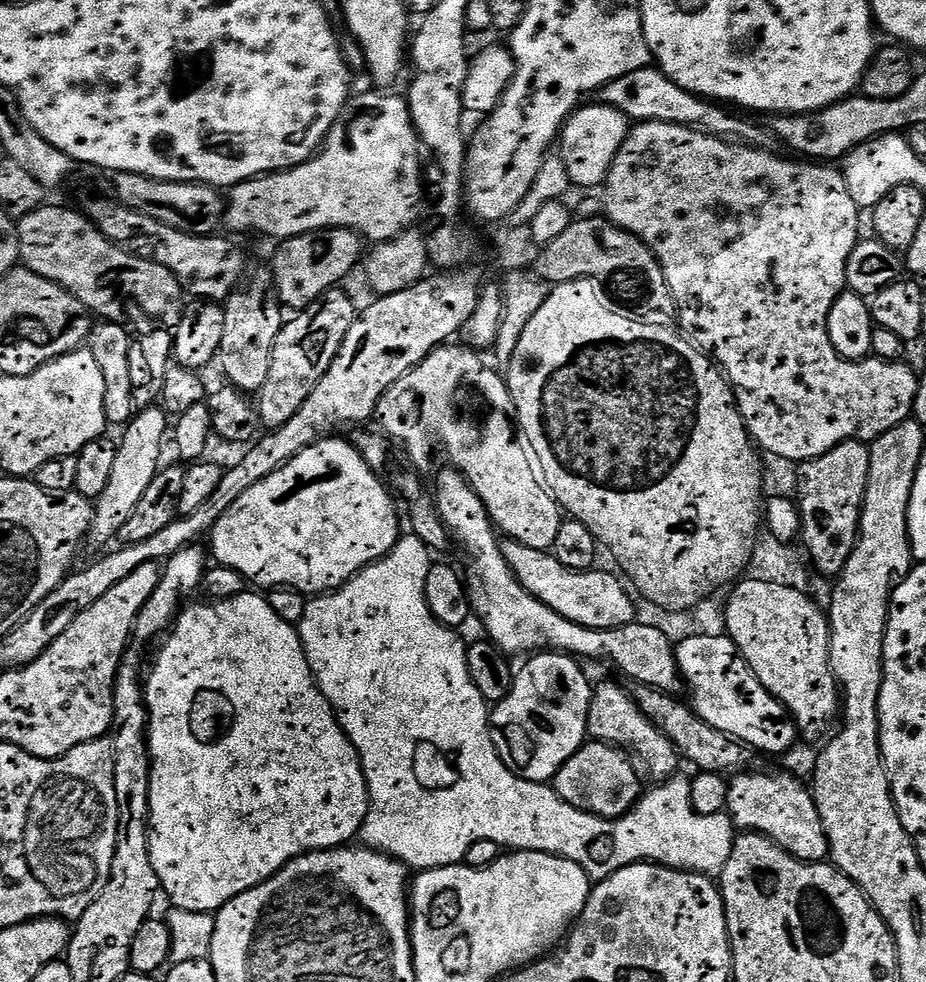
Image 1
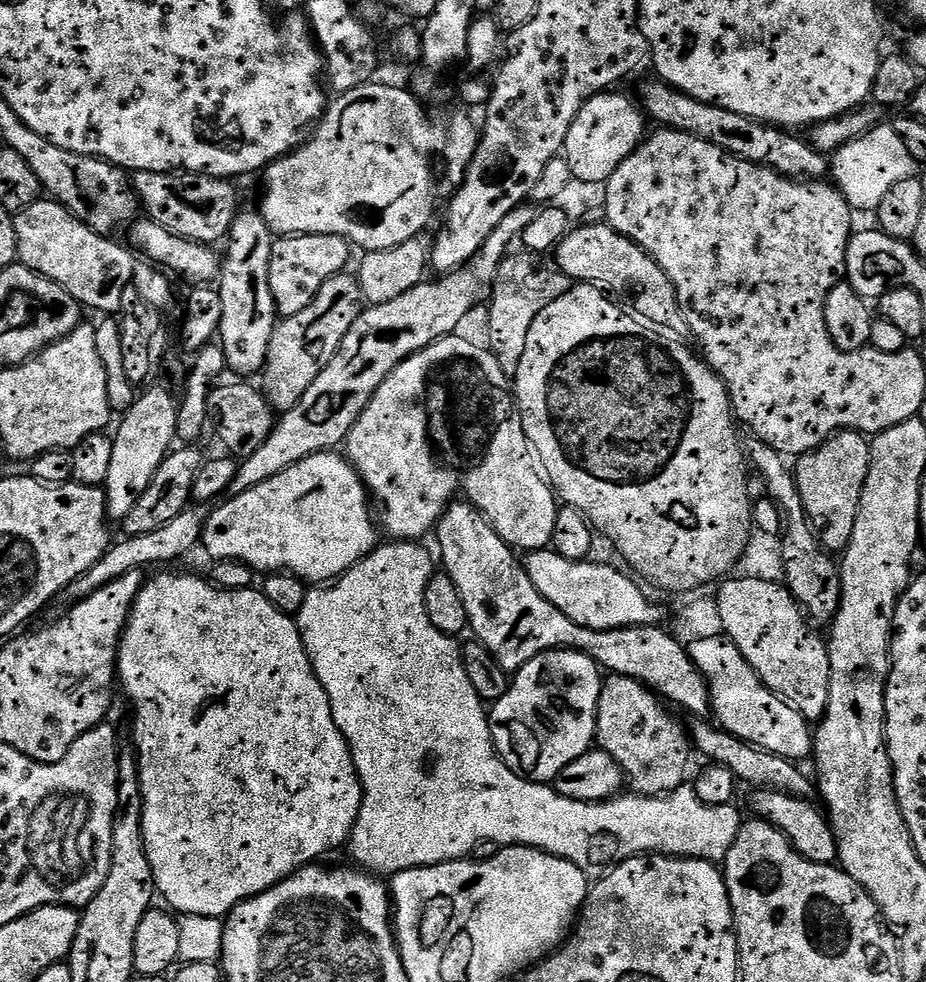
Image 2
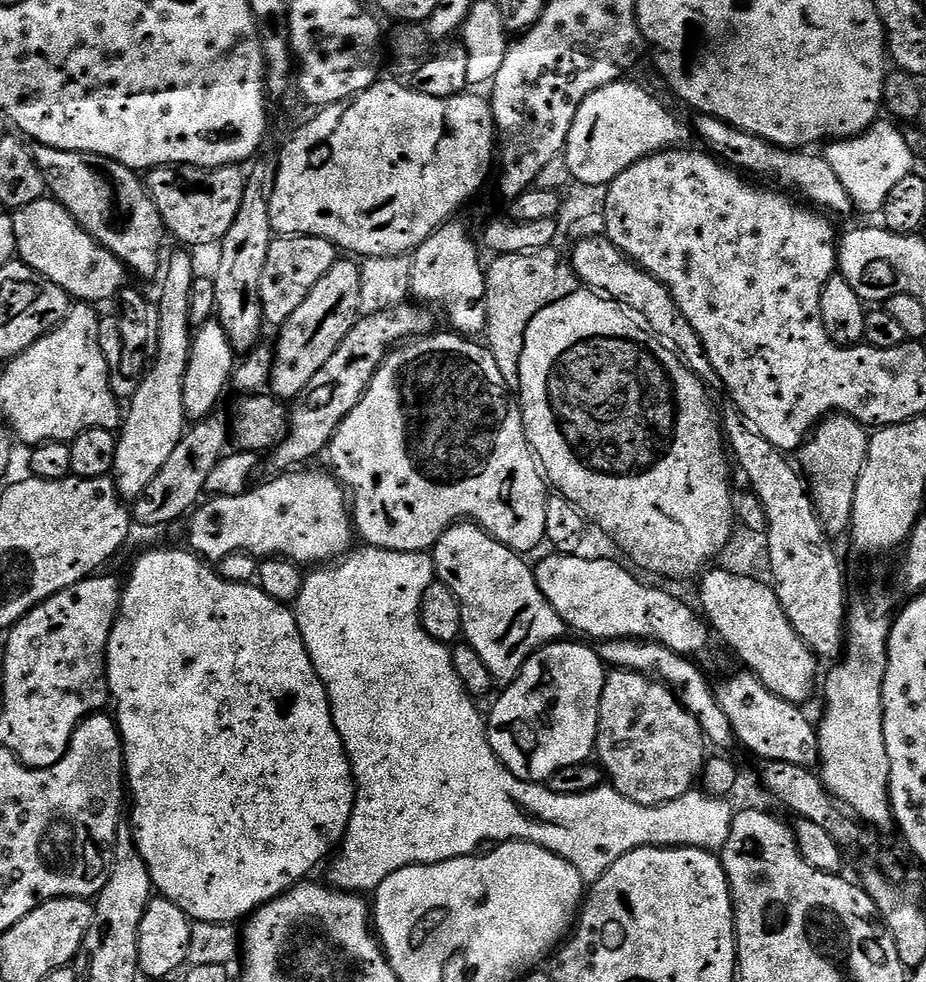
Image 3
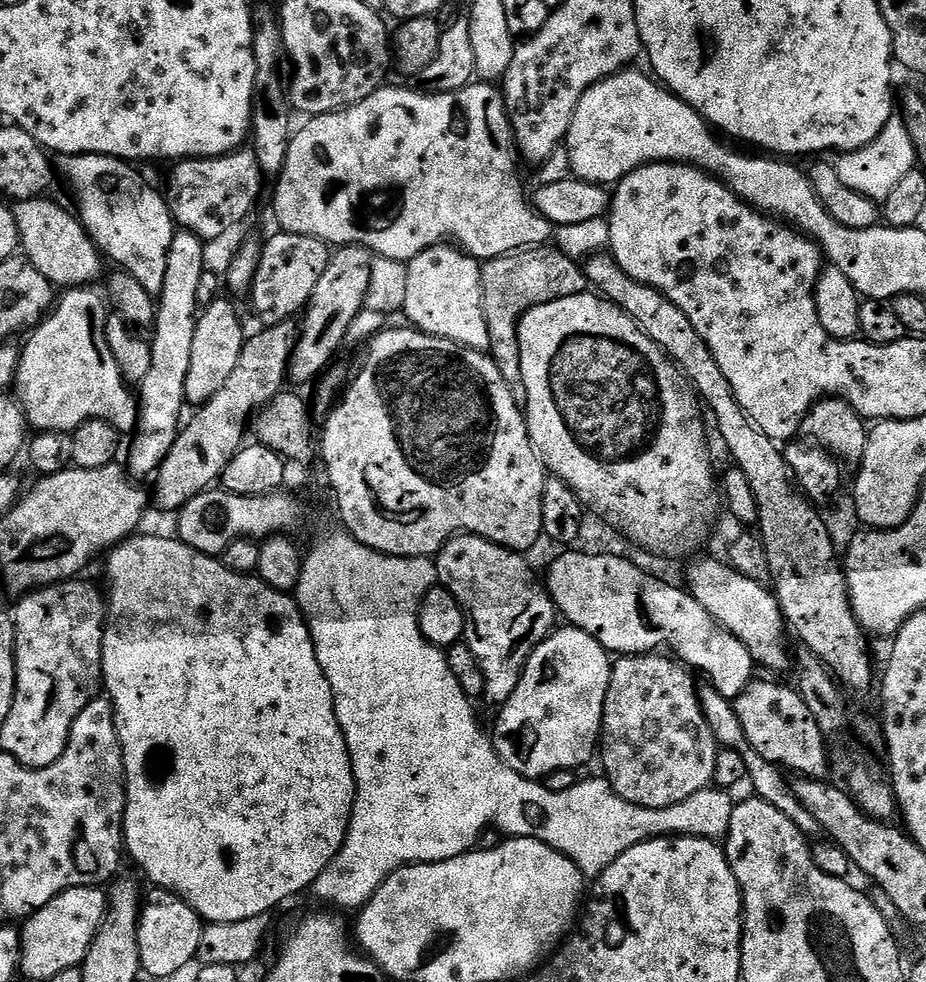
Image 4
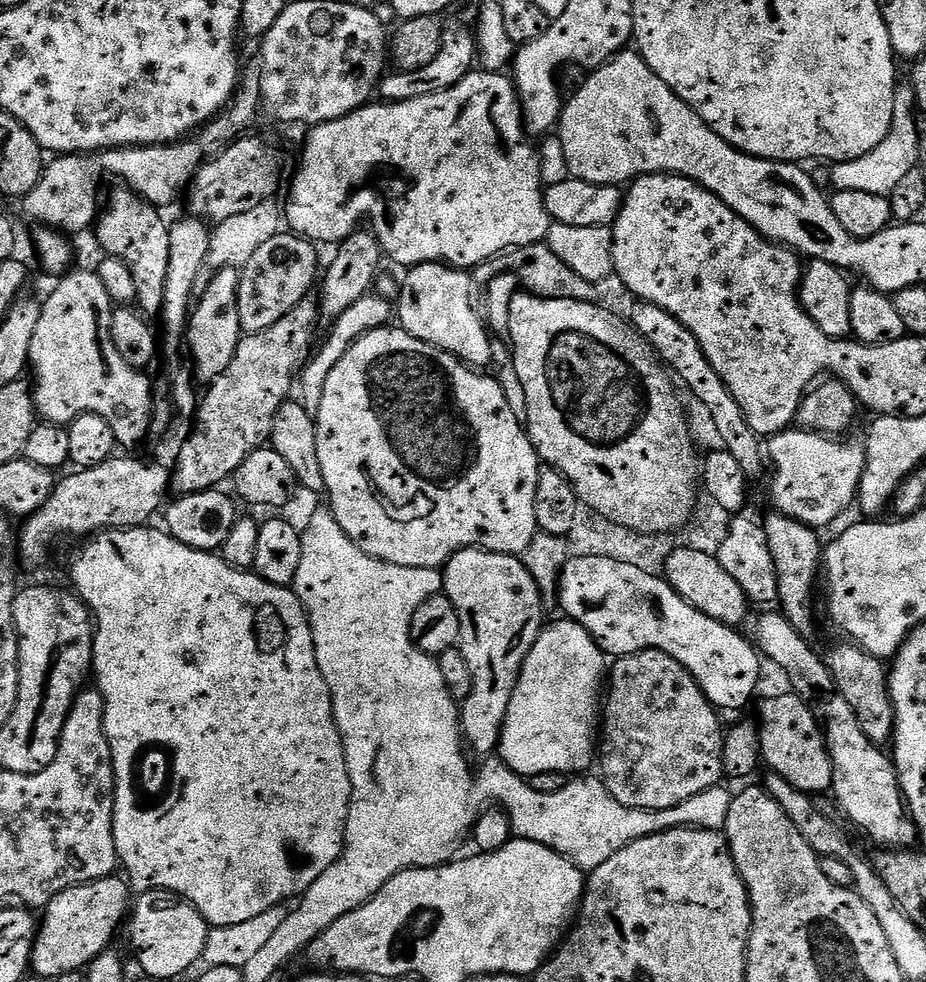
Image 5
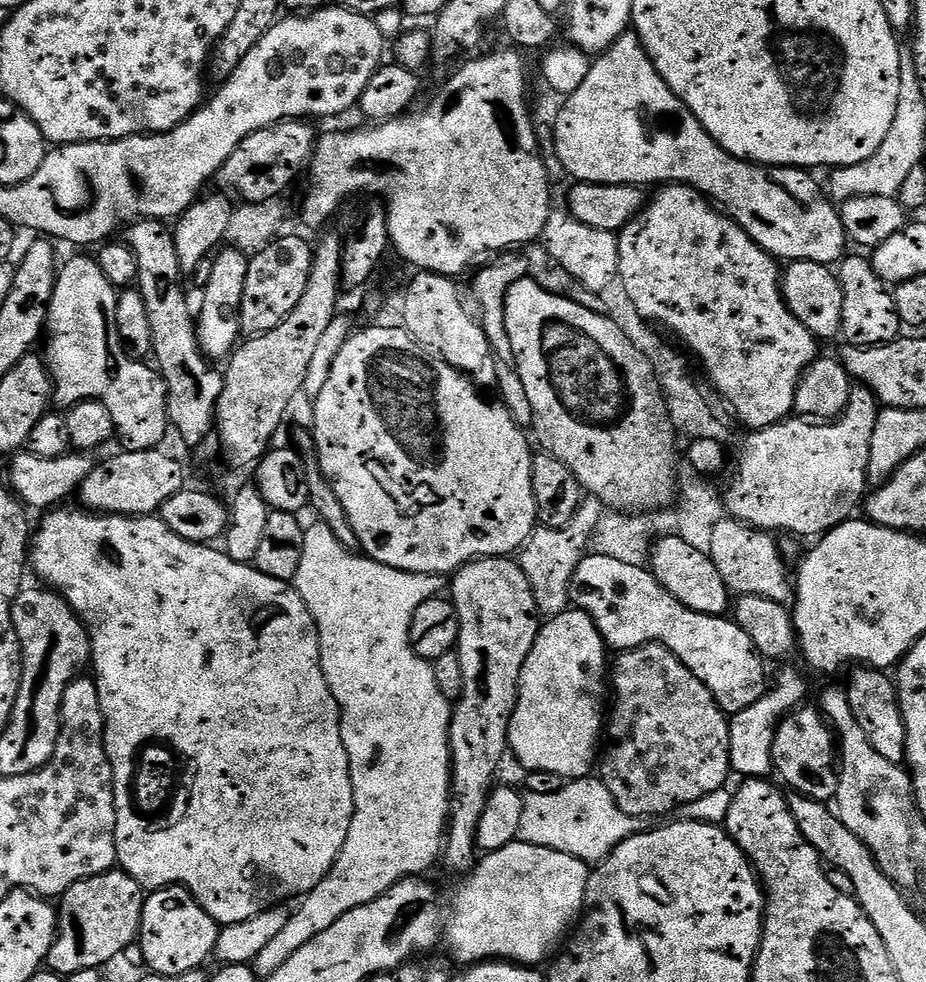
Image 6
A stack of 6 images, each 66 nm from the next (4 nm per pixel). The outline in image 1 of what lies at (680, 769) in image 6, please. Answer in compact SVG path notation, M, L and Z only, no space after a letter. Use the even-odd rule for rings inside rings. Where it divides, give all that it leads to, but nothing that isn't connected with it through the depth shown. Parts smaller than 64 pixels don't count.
M604 680L593 687L588 715L588 736L593 741L615 744L616 747L627 750L639 761L642 768L644 763L643 771L648 771L656 782L672 779L677 775L679 768L676 767L682 764L682 757L670 742L670 738L666 738L666 734L662 734L662 730L637 706L631 691L612 680Z

